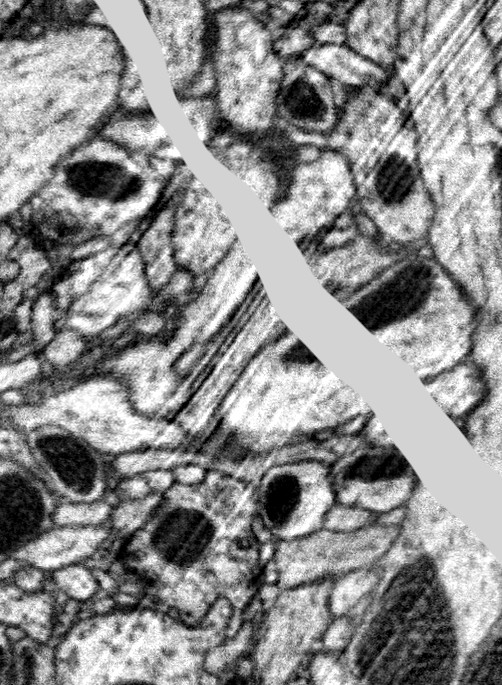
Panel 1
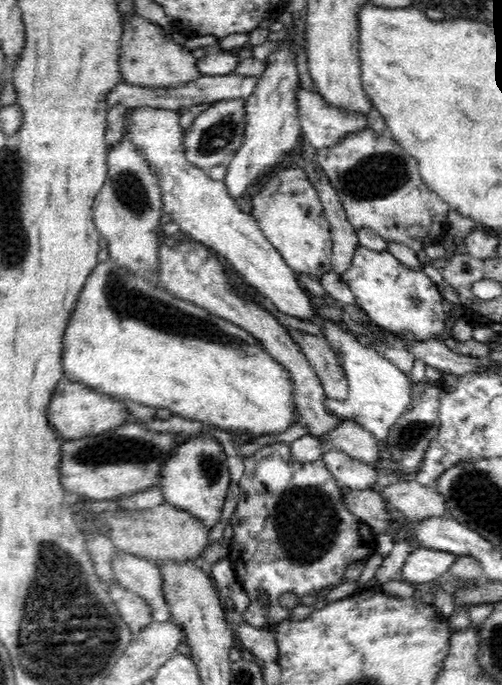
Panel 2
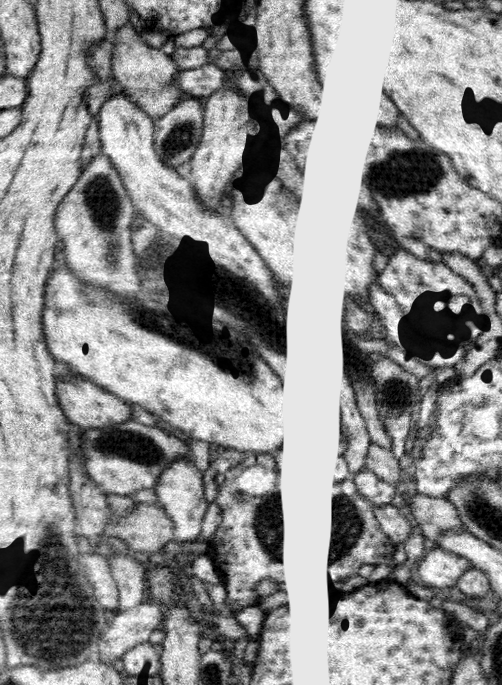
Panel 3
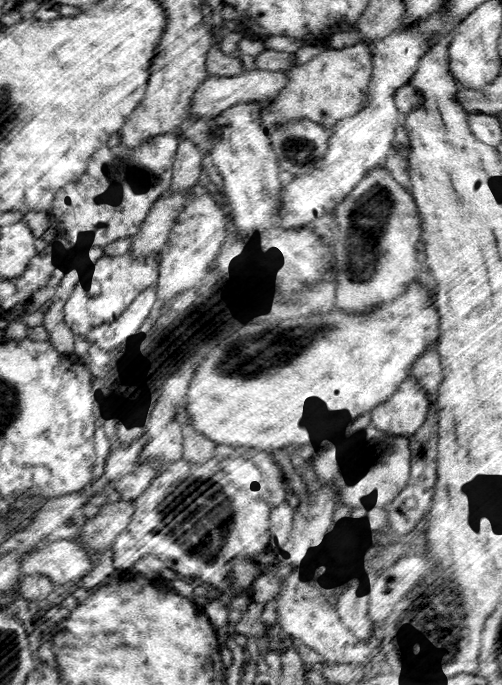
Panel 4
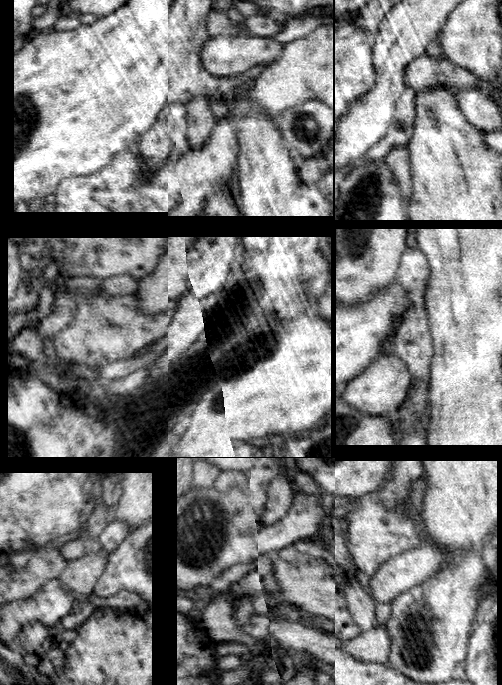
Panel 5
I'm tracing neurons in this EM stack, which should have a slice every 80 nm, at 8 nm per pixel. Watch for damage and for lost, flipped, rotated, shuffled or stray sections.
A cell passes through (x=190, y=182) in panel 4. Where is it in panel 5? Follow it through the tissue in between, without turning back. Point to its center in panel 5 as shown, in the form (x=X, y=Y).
(x=200, y=118)

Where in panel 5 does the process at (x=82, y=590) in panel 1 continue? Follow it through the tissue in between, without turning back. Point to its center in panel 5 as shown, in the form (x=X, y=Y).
(x=51, y=604)

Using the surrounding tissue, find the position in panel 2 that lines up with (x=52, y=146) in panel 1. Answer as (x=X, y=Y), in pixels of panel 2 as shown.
(x=421, y=139)

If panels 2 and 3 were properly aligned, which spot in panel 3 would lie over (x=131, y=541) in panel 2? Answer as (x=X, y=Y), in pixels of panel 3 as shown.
(x=119, y=530)

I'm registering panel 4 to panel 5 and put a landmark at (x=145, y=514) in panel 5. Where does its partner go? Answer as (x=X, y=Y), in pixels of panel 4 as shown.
(x=161, y=472)

